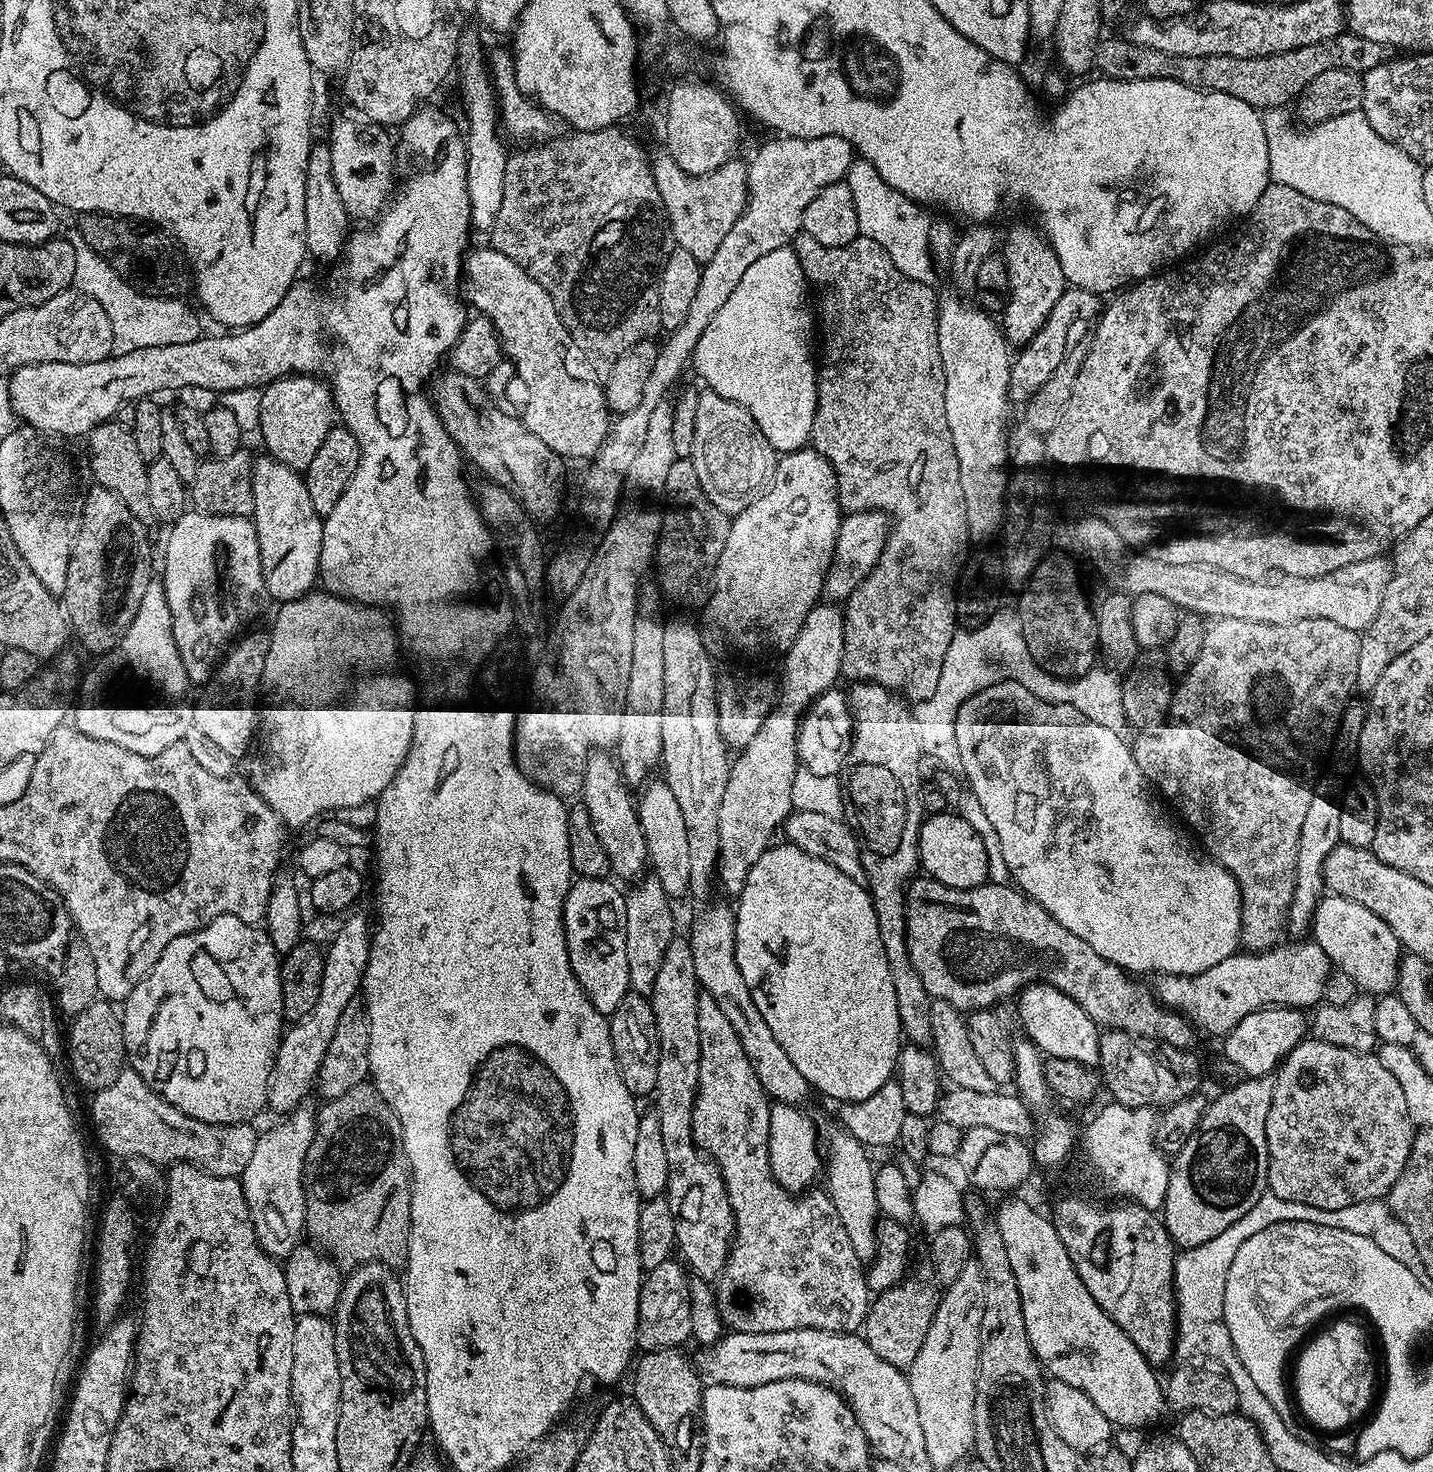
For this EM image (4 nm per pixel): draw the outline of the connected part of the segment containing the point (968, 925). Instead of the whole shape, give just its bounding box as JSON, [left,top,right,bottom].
[906,878,1198,1048]

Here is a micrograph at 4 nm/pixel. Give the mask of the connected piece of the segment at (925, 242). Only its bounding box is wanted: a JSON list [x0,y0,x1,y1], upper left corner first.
[846,159,937,286]

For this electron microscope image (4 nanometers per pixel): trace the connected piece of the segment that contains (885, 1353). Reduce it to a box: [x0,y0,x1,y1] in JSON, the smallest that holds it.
[862,1279,941,1370]

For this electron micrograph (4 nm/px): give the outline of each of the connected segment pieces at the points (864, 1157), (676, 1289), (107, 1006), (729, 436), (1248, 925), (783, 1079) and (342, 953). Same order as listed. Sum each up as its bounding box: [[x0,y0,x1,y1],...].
[[826,1130,881,1262],[636,1258,692,1352],[66,998,126,1090],[690,390,778,518],[1132,618,1361,952],[687,904,810,1105],[267,911,371,1116]]

